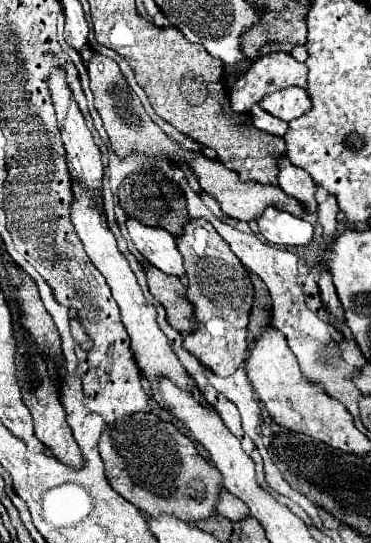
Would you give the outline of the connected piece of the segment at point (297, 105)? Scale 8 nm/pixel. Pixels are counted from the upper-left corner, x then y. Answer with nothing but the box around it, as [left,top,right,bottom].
[260,87,312,123]

